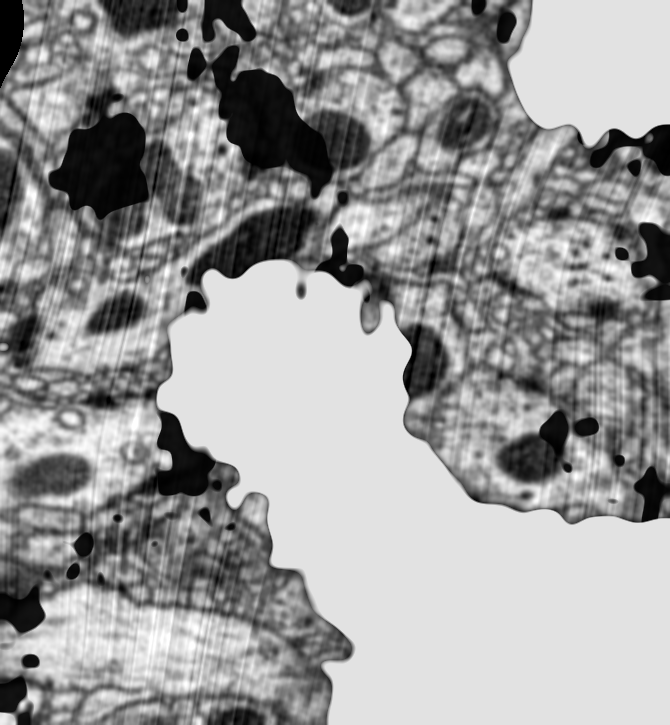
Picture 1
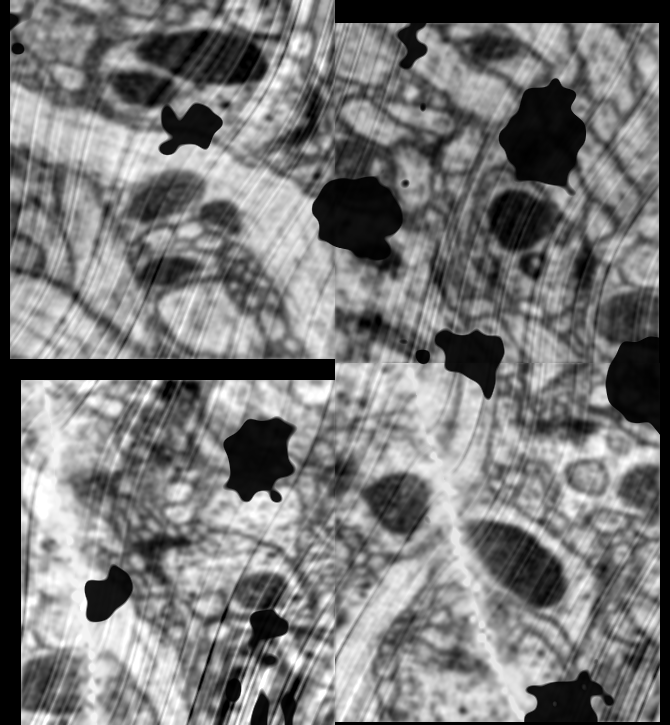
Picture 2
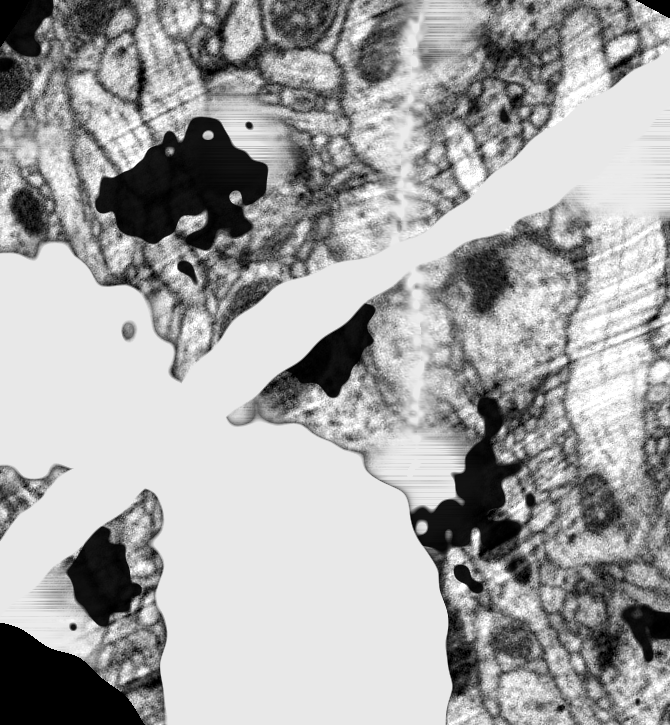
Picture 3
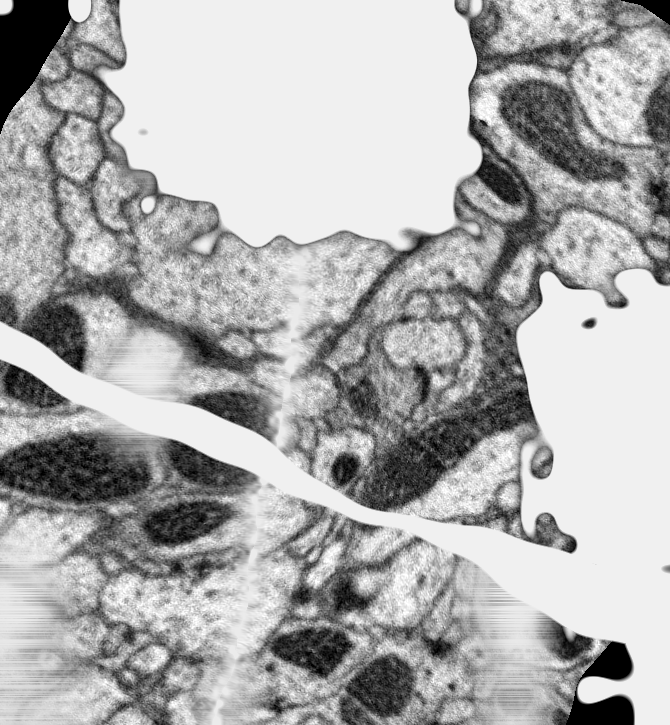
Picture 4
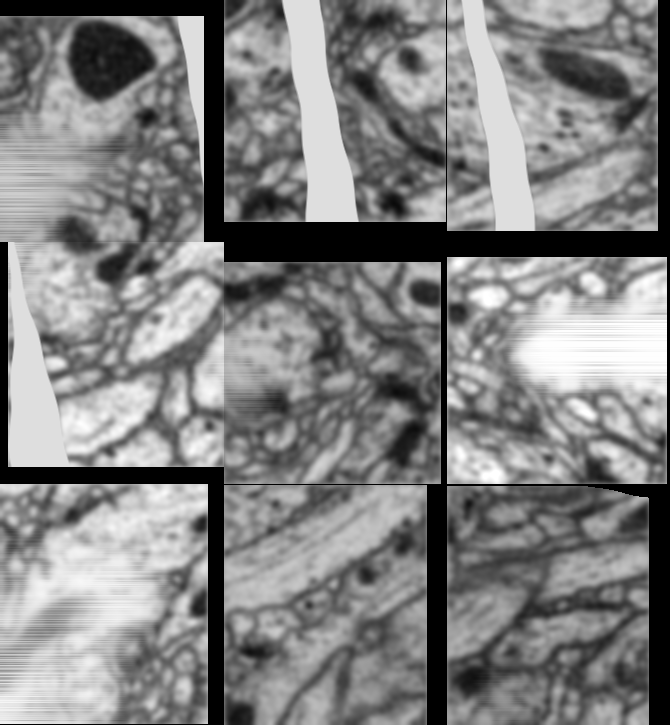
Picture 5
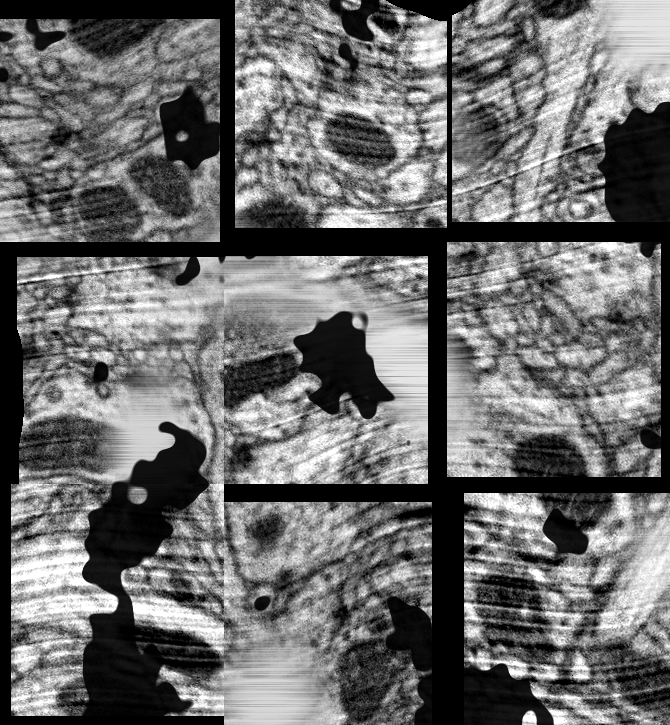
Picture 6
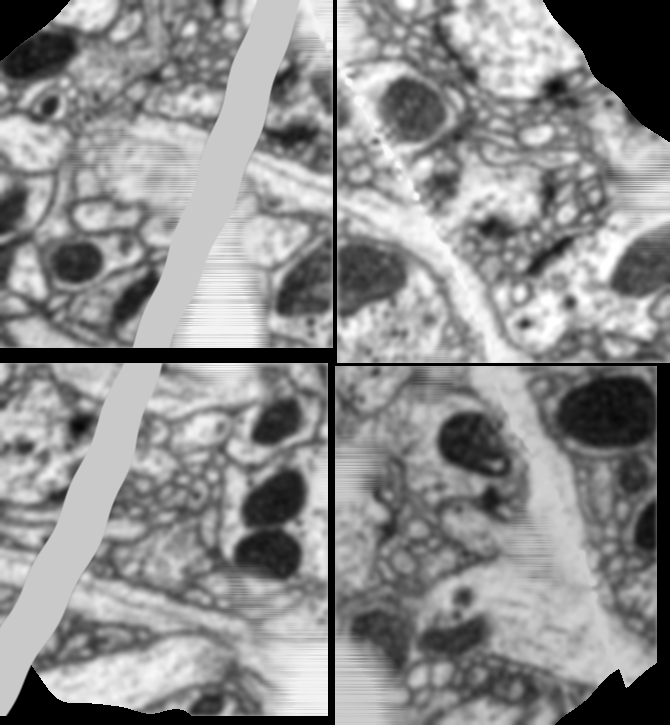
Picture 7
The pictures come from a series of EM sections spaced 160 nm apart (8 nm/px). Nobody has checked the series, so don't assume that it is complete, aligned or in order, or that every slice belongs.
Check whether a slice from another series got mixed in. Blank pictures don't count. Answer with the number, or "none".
4

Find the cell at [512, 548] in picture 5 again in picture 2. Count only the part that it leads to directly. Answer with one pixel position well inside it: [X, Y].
[497, 51]

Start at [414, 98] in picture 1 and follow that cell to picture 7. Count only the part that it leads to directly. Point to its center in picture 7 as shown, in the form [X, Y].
[102, 216]

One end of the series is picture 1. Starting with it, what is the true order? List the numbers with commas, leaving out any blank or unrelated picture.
1, 6, 7, 2, 3, 5

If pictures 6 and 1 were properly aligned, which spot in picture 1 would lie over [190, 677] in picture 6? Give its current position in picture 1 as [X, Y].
[190, 684]

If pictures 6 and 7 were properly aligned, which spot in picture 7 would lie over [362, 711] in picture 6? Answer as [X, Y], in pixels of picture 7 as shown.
[530, 648]

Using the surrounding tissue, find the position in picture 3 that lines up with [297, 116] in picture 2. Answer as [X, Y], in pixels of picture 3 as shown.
[508, 381]

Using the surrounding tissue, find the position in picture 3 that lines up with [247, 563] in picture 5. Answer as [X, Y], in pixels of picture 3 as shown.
[593, 352]

